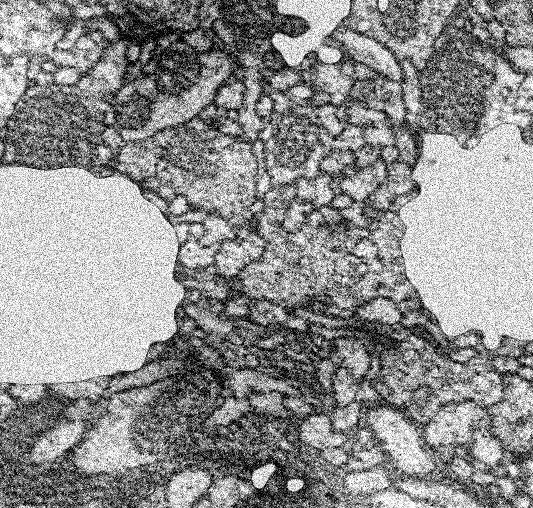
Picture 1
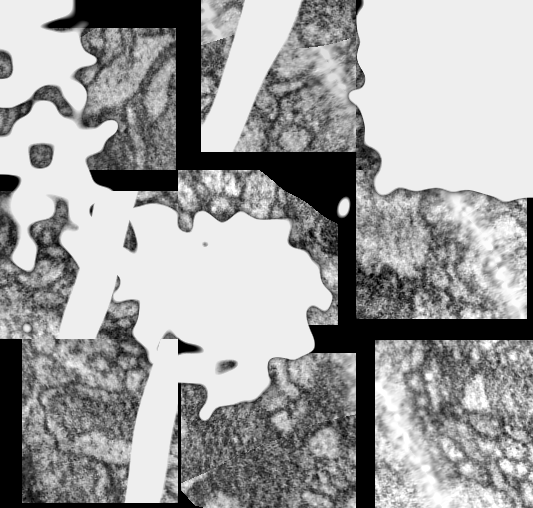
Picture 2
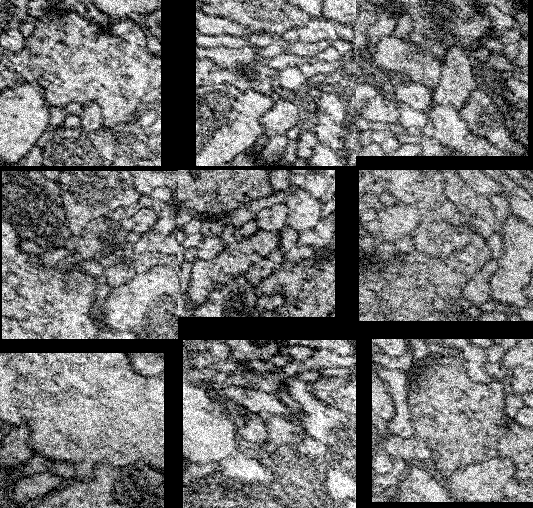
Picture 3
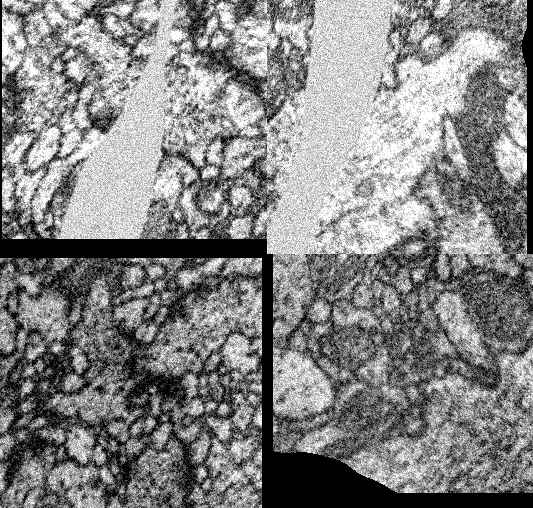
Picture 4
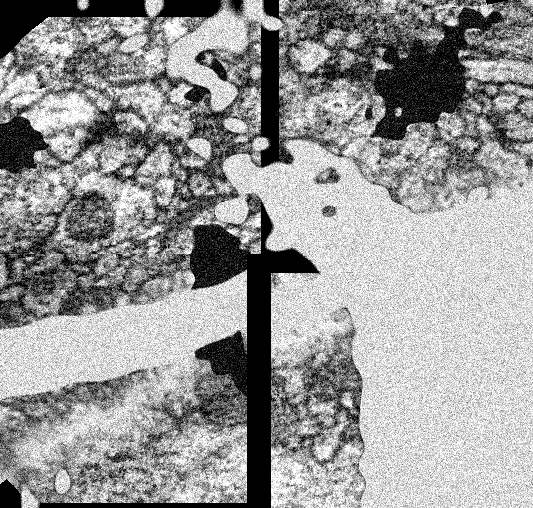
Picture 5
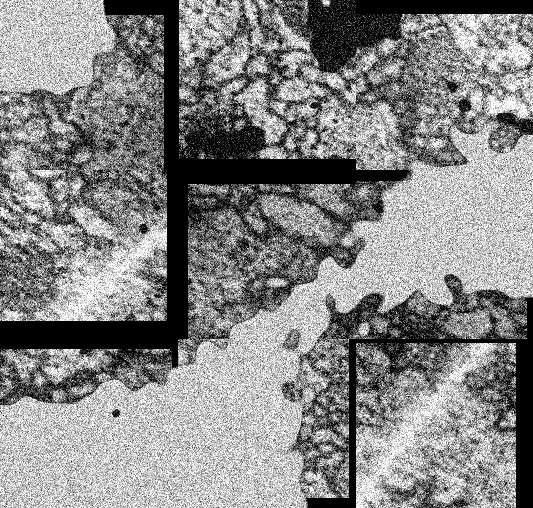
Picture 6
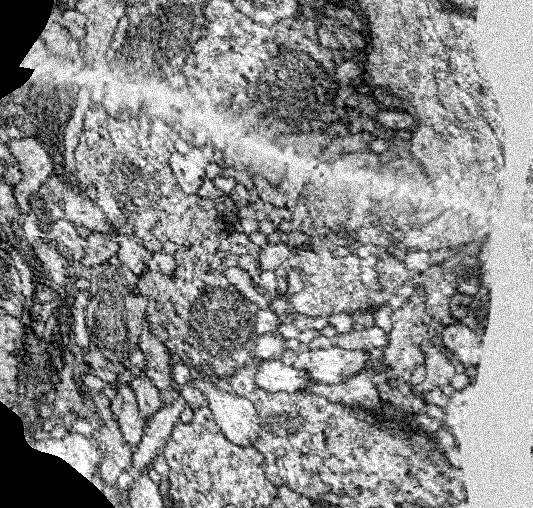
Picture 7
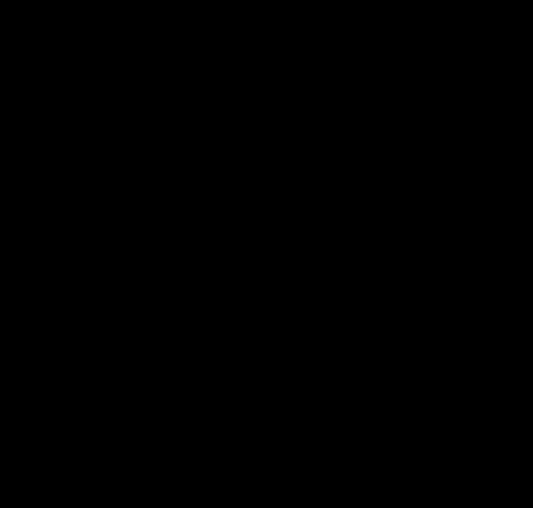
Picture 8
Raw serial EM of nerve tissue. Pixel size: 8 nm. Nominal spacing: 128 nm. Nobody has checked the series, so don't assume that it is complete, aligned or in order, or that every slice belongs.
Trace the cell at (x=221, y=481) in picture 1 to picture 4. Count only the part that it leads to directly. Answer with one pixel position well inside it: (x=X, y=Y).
(x=519, y=117)

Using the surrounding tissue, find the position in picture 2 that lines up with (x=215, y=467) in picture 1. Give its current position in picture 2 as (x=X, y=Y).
(x=190, y=397)

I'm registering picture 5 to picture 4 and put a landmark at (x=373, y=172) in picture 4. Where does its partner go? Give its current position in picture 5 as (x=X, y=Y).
(x=226, y=488)

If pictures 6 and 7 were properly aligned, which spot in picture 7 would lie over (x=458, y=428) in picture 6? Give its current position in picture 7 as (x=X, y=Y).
(x=456, y=136)

